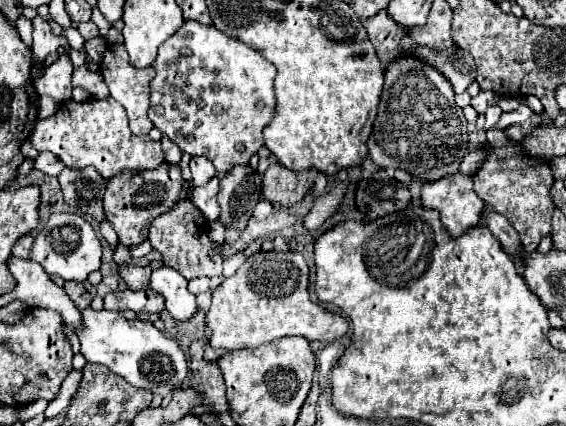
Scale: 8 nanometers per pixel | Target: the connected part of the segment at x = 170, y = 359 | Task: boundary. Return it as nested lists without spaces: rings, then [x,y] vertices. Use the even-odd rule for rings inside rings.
[[[80,310],[80,324],[74,328],[80,340],[80,352],[86,362],[100,362],[114,374],[122,376],[136,388],[152,390],[154,394],[166,396],[174,388],[180,388],[188,376],[188,364],[182,348],[174,338],[166,338],[152,322],[126,320],[120,312],[110,310]]]

